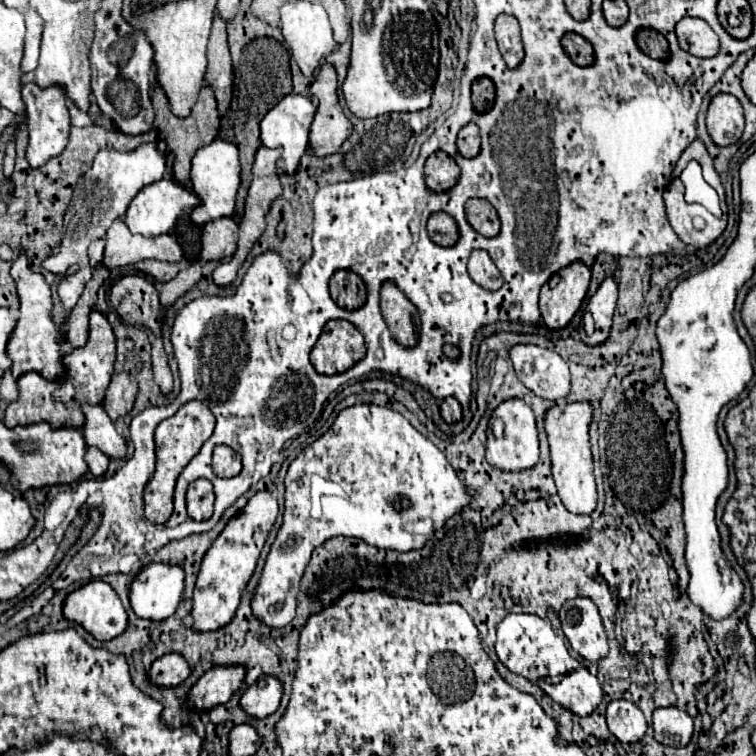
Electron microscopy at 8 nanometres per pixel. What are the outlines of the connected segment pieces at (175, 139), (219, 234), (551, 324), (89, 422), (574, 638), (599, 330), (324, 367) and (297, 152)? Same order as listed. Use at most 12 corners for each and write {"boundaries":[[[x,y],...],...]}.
{"boundaries":[[[153,81],[155,125],[175,155],[173,175],[189,185],[191,159],[219,129],[219,111],[209,87],[191,115],[169,111]],[[209,221],[199,261],[221,261],[237,249],[237,223]],[[583,261],[563,267],[557,287],[543,285],[541,315],[563,329],[577,313],[591,271]],[[85,405],[85,443],[123,459],[125,439],[103,405]],[[587,597],[563,603],[561,627],[587,661],[607,655],[607,633]],[[605,277],[585,309],[595,319],[587,345],[599,345],[611,333],[617,303],[615,277]],[[325,323],[311,349],[321,375],[343,373],[365,357],[359,329]],[[285,95],[261,121],[265,147],[281,147],[277,167],[295,173],[307,151],[315,105]]]}

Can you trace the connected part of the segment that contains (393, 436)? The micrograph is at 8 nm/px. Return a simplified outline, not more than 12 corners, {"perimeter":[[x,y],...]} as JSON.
{"perimeter":[[339,411],[287,469],[253,615],[291,623],[313,549],[423,549],[469,487],[401,413]]}

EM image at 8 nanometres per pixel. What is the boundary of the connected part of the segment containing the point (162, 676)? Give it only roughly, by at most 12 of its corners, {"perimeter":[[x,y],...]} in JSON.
{"perimeter":[[169,653],[151,665],[147,677],[157,687],[177,687],[191,669]]}

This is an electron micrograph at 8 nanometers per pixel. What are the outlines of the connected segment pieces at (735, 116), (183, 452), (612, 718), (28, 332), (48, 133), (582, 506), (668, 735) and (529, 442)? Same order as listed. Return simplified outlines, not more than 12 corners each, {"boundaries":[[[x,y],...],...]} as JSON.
{"boundaries":[[[717,93],[707,111],[707,131],[733,145],[745,129],[735,95]],[[189,401],[155,429],[155,473],[145,485],[145,517],[173,513],[179,473],[215,427]],[[633,701],[609,703],[607,725],[621,743],[637,743],[647,721]],[[25,253],[11,277],[21,301],[7,341],[11,373],[61,379],[51,289]],[[23,85],[33,169],[61,155],[69,109],[61,87]],[[589,403],[545,413],[553,479],[563,505],[597,505]],[[679,707],[653,711],[661,745],[685,747],[693,721]],[[519,399],[491,415],[485,457],[501,471],[539,459],[533,411]]]}

